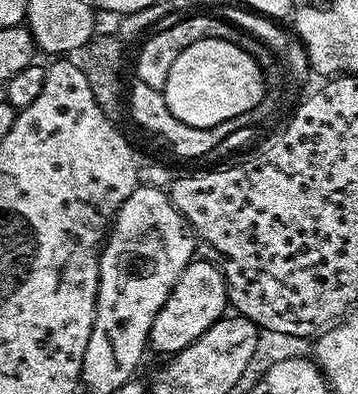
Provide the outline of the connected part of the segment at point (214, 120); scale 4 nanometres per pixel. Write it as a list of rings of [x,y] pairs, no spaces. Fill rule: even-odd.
[[[219,38],[191,42],[191,46],[181,51],[167,74],[163,91],[171,114],[175,114],[179,122],[187,122],[187,126],[200,128],[227,122],[244,112],[252,113],[267,96],[265,73],[255,58],[251,58],[247,50],[235,46],[235,42]]]

